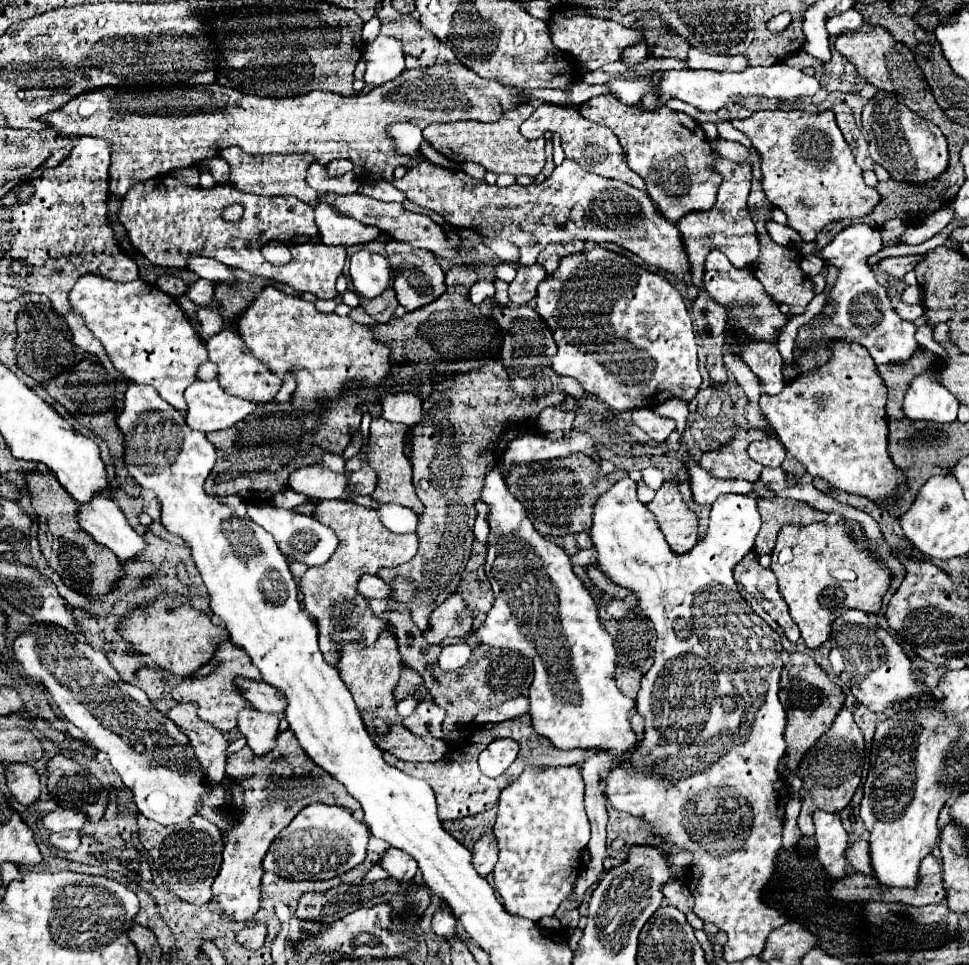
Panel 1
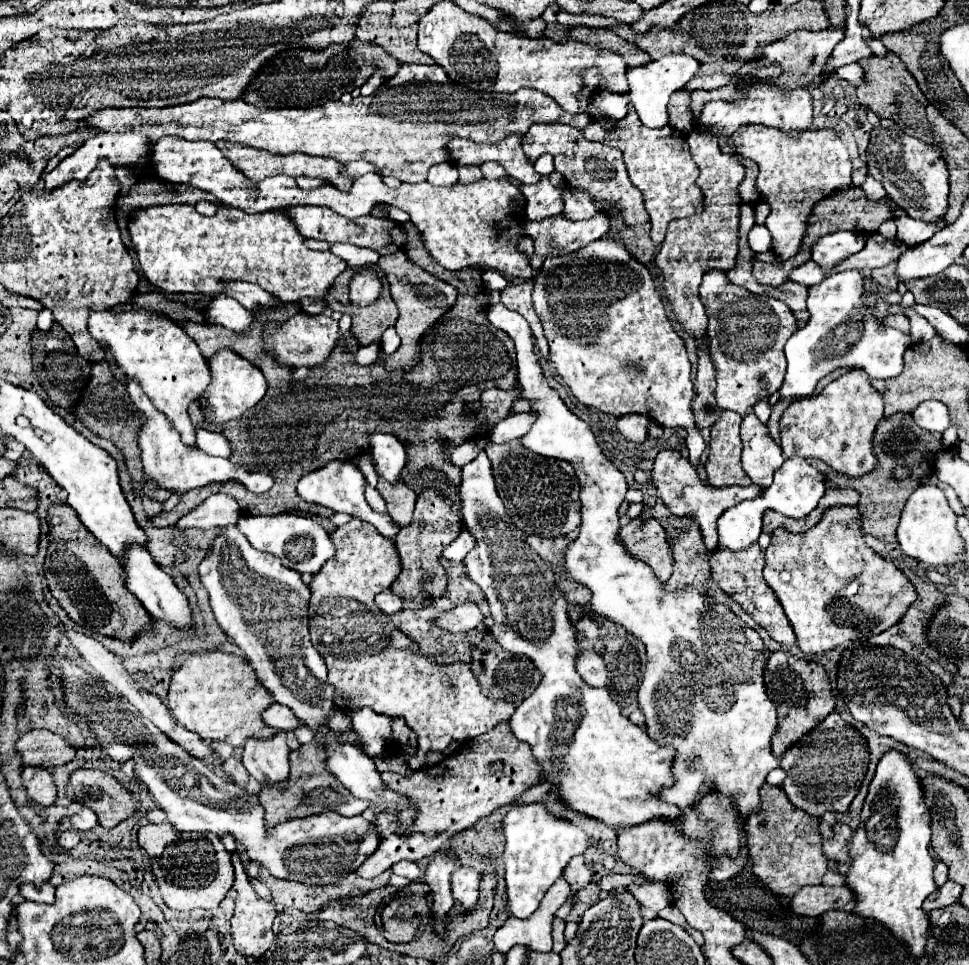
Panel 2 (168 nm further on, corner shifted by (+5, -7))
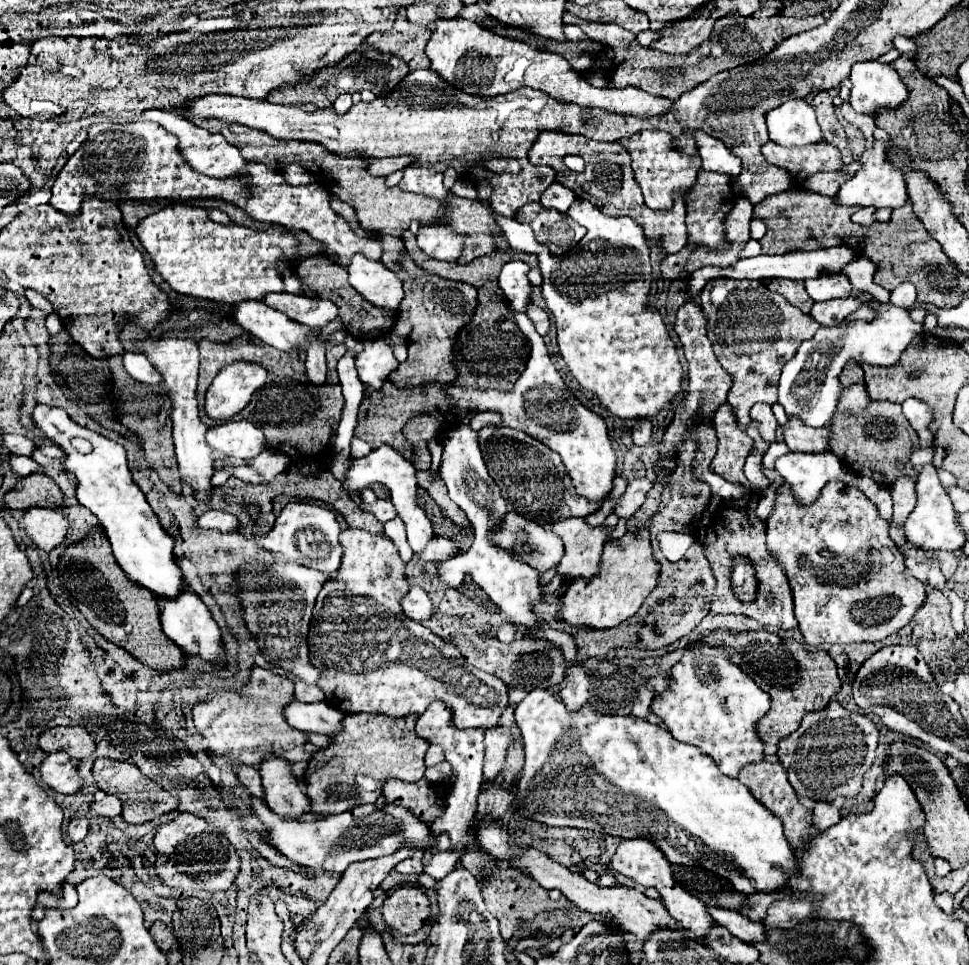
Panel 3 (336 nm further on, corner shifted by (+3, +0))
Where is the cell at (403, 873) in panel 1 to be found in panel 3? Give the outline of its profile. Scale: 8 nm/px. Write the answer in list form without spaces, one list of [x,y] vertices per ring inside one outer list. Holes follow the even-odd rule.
[[[404,859],[404,861],[402,861],[402,863],[398,863],[394,869],[396,869],[398,873],[420,875],[420,873],[424,871],[424,865],[422,865],[422,861],[418,861],[418,859]]]

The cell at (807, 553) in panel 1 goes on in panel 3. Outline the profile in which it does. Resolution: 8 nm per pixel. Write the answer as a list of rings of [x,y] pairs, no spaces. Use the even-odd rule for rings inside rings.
[[[830,481],[822,487],[814,505],[798,505],[788,485],[776,493],[774,511],[766,519],[768,549],[786,571],[794,595],[794,613],[808,645],[820,643],[862,643],[882,641],[900,631],[926,599],[926,585],[906,571],[904,555],[888,535],[888,521],[878,515],[876,505],[856,487]],[[822,549],[834,553],[832,559],[820,555]]]

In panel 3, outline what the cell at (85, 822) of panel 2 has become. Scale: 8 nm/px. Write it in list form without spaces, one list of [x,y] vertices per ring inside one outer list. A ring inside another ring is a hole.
[[[106,795],[102,801],[96,801],[92,803],[92,815],[98,815],[98,817],[106,817],[106,819],[112,819],[112,817],[118,817],[122,813],[122,805],[116,801],[114,795]]]

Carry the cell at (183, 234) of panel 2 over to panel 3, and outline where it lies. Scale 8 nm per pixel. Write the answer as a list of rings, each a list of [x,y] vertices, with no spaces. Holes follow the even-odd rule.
[[[170,205],[148,215],[136,227],[136,235],[150,253],[156,271],[182,295],[216,303],[238,305],[242,301],[262,301],[266,293],[284,289],[276,263],[294,263],[298,241],[284,227],[272,225],[268,231],[254,231],[236,223],[214,223],[200,207]]]

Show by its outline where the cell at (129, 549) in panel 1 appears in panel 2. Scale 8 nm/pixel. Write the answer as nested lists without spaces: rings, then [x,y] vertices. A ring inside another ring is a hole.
[[[128,548],[128,556],[124,556],[122,562],[122,570],[124,570],[124,584],[126,588],[136,594],[136,598],[142,602],[142,606],[156,618],[170,622],[172,626],[184,628],[184,626],[192,626],[194,620],[190,616],[190,608],[188,608],[188,600],[186,596],[174,586],[172,576],[166,574],[160,566],[156,566],[152,562],[152,556],[148,554],[146,548]]]

